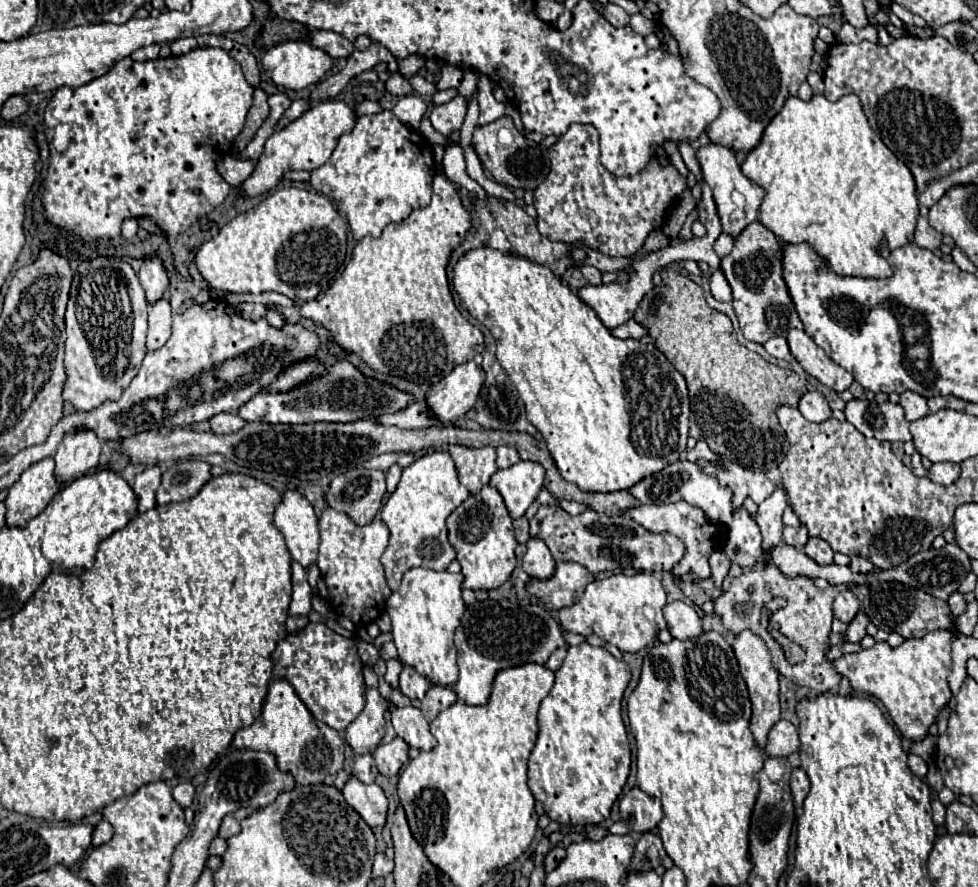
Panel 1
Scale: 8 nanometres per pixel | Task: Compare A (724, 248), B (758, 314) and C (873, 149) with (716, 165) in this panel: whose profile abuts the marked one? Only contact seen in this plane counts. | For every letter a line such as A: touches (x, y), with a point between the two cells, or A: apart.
A: touches (728, 234)
B: touches (745, 228)
C: touches (756, 184)

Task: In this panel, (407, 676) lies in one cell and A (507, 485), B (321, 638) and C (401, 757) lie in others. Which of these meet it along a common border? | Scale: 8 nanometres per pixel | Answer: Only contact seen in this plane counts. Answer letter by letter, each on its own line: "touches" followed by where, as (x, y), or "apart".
A: apart
B: apart
C: apart

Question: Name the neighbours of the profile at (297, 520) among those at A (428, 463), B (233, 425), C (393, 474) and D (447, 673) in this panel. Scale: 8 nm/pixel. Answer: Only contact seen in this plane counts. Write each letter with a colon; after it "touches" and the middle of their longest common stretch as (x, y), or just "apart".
A: apart
B: apart
C: apart
D: apart

